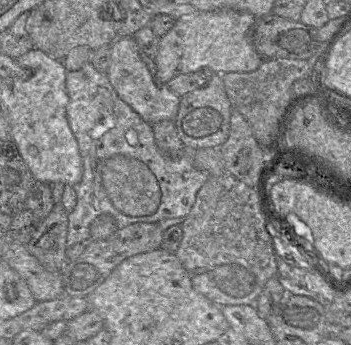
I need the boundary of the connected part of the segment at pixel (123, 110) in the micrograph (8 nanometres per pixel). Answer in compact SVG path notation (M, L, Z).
M92 63L85 64L81 69L67 72L66 90L69 97L67 106L67 119L69 127L75 136L79 152L83 163L83 175L81 181L72 186L76 193L76 205L72 212L68 214L68 234L66 239L66 248L77 243L87 243L90 240L90 225L96 217L102 214L108 214L114 217L118 229L122 229L134 223L158 223L164 219L186 218L192 206L196 201L196 195L199 189L210 177L207 172L200 171L192 164L192 151L186 149L182 156L171 157L159 150L156 145L152 125L145 122L128 104L120 99L115 89L111 85L106 73L100 73Z

